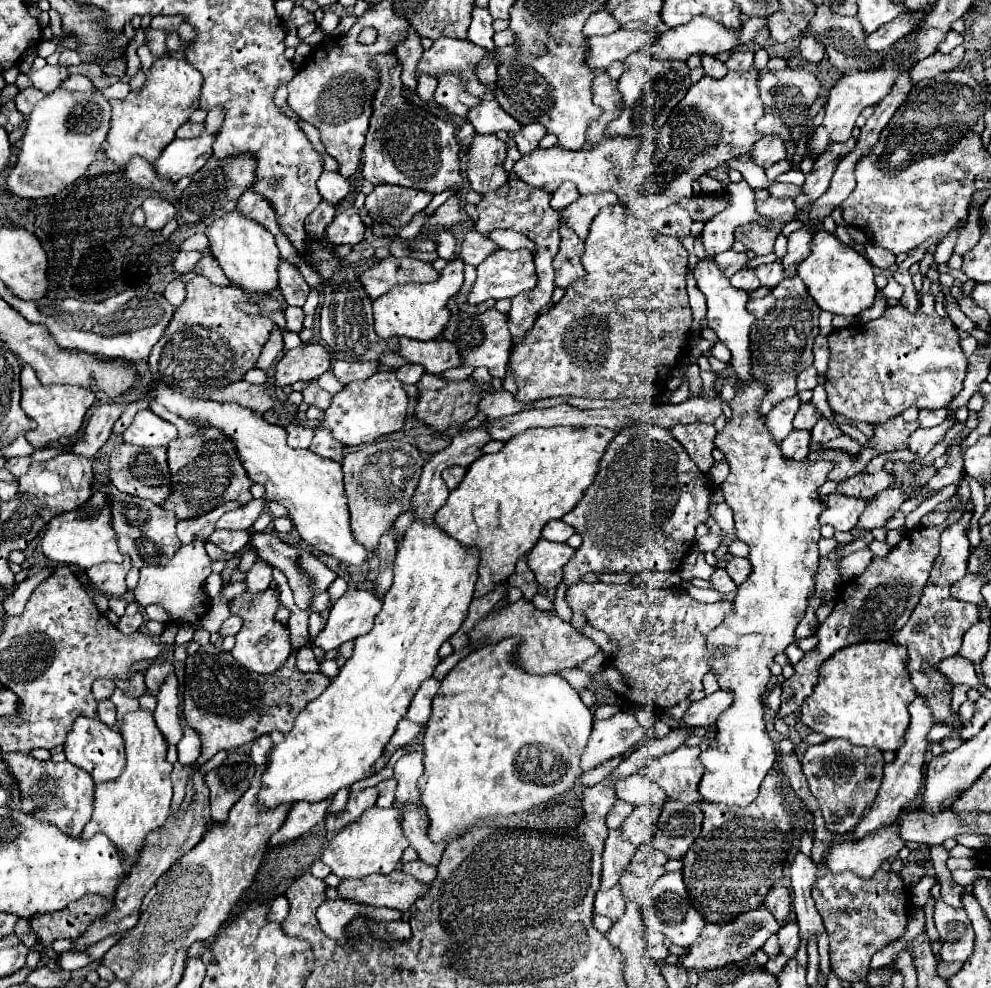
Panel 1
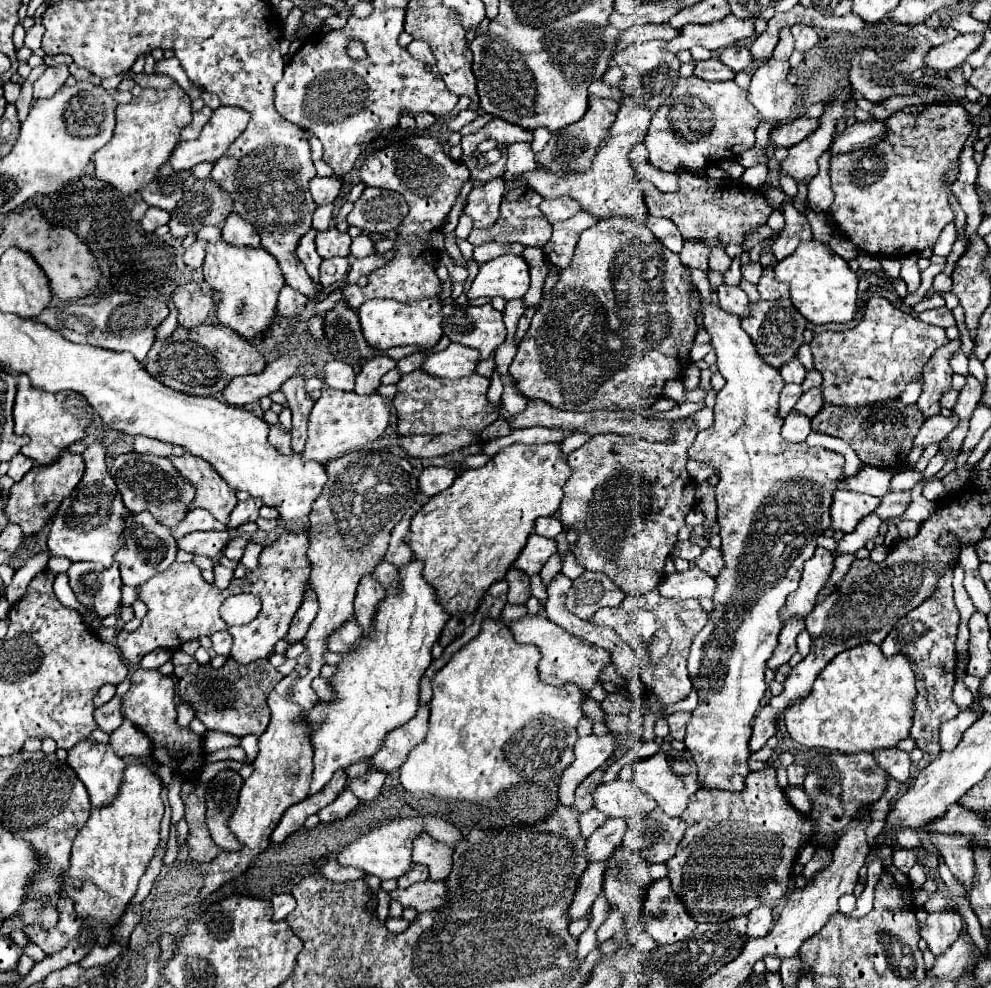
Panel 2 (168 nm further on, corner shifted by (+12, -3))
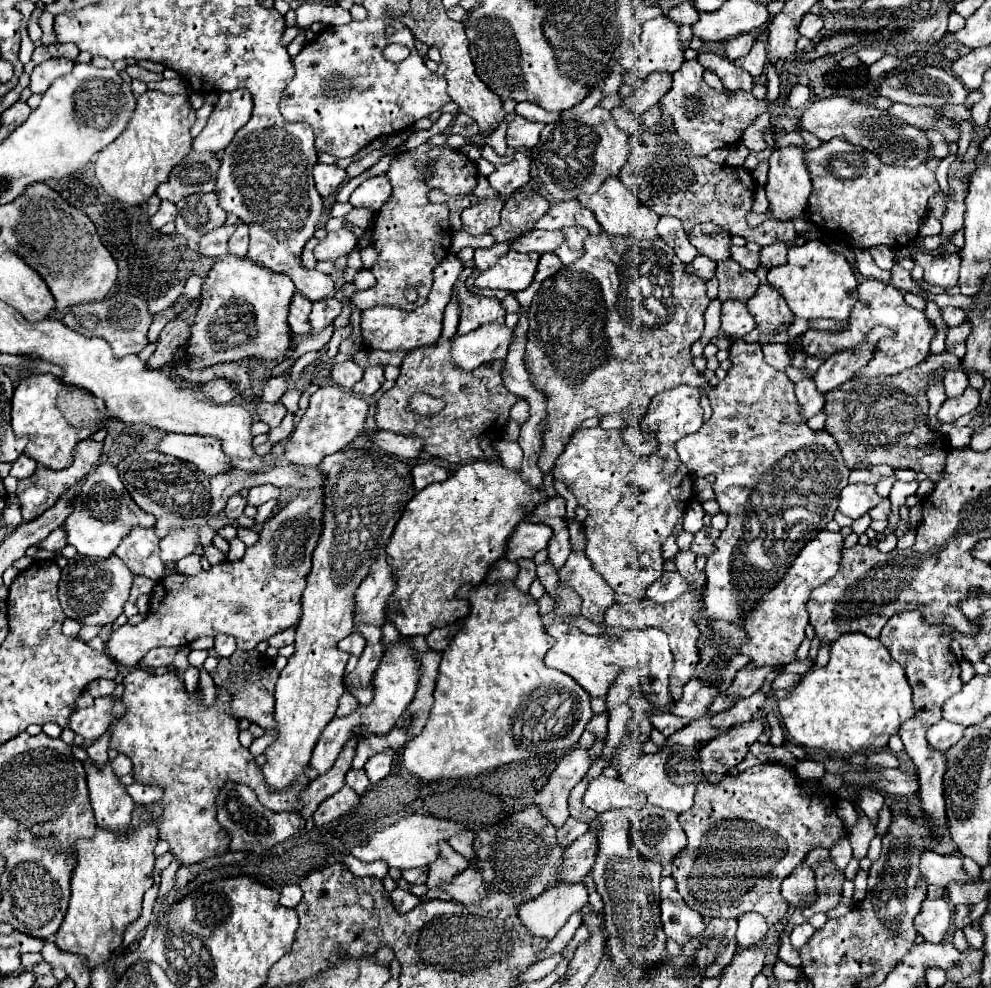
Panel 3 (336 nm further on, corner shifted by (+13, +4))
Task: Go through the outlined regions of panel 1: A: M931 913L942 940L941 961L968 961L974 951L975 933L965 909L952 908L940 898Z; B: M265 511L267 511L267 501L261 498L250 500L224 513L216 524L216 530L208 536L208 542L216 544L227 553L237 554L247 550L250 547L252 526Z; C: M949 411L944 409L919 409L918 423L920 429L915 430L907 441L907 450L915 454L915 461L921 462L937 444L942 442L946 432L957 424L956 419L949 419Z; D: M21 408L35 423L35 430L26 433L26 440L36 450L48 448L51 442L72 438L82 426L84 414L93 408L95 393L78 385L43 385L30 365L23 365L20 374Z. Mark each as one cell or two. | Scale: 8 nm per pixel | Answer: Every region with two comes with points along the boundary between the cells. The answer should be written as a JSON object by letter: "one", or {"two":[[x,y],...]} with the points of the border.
{"A":"one","B":{"two":[[216,529],[246,529],[250,532]]},"C":{"two":[[947,417],[939,424],[921,427]]},"D":"one"}

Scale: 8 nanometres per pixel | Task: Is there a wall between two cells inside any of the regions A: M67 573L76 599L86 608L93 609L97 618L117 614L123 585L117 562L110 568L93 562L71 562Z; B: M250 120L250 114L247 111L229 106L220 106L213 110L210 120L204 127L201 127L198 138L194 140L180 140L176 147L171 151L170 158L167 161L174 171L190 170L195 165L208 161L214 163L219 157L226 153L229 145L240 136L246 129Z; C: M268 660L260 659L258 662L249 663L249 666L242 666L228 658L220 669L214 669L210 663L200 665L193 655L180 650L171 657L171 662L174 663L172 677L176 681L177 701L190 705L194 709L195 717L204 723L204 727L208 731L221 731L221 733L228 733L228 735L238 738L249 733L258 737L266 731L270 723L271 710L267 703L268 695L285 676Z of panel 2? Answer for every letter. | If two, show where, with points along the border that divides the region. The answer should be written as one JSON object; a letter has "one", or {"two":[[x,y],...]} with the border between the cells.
{"A":"one","B":"one","C":"one"}

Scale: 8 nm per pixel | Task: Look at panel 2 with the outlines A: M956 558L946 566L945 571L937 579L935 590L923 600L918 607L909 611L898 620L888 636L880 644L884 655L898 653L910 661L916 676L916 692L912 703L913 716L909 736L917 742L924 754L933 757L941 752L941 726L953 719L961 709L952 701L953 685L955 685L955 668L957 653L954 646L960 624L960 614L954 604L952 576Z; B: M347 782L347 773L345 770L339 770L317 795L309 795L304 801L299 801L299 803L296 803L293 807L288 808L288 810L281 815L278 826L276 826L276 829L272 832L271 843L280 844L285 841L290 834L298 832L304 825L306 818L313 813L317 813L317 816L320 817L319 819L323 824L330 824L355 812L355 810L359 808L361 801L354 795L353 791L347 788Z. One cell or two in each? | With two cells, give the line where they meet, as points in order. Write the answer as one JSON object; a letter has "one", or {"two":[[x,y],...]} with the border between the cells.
{"A":"one","B":{"two":[[346,788],[331,801],[317,814]]}}

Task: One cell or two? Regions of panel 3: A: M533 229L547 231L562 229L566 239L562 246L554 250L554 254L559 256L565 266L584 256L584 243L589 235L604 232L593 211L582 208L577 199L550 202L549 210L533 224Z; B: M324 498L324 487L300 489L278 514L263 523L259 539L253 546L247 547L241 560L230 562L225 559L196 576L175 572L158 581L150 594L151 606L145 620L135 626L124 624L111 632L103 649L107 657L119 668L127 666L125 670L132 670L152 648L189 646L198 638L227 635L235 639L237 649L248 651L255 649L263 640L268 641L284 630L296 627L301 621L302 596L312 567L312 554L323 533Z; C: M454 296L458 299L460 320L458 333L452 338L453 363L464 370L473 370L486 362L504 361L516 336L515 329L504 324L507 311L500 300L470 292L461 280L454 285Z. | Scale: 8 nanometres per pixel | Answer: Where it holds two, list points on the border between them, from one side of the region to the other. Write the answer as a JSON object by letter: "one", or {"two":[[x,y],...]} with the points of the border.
{"A":{"two":[[562,229],[568,226],[581,226],[590,234]]},"B":"one","C":{"two":[[503,324],[488,322],[467,333],[457,334]]}}

